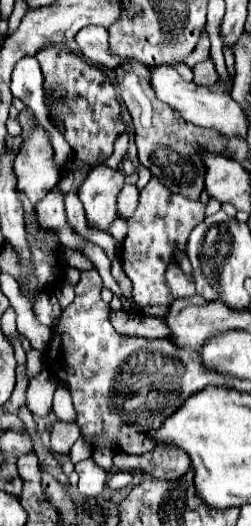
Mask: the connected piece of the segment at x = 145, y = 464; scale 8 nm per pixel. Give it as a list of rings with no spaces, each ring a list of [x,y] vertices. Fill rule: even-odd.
[[[156,446],[154,450],[142,456],[130,456],[124,452],[116,452],[114,466],[118,470],[138,468],[144,474],[150,474],[152,478],[158,478],[158,480],[178,480],[190,470],[188,456],[184,456],[180,448],[160,448],[160,446]]]

